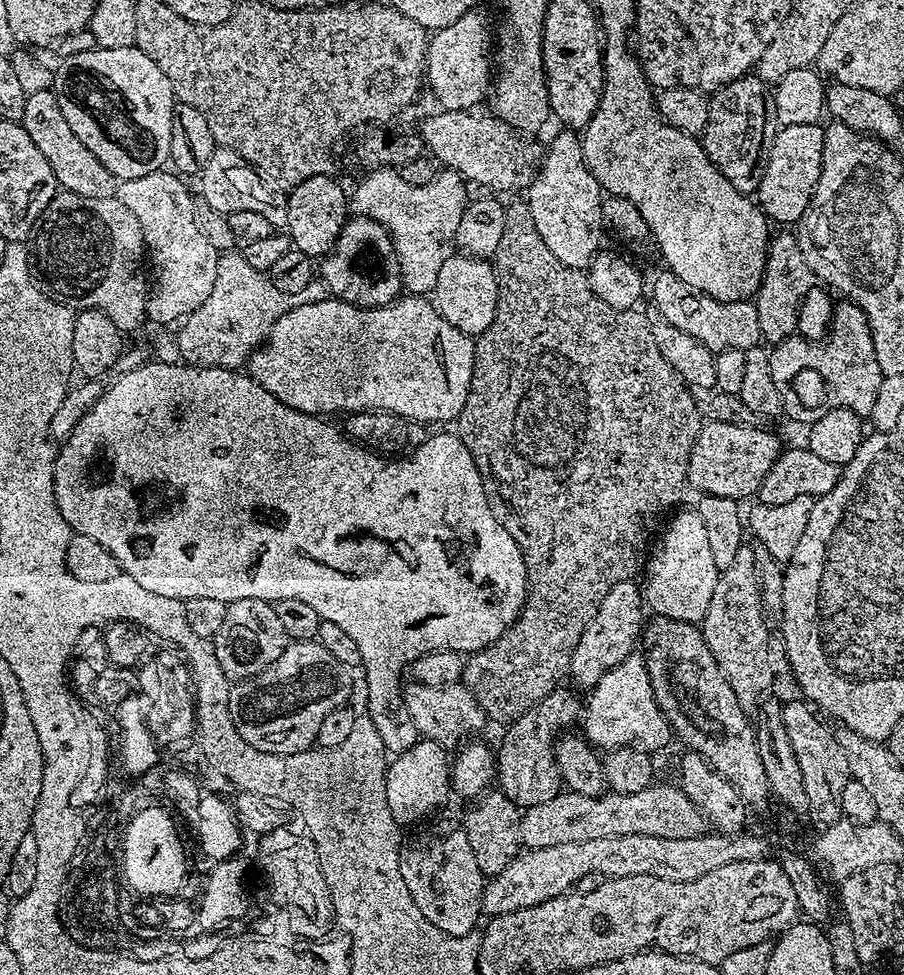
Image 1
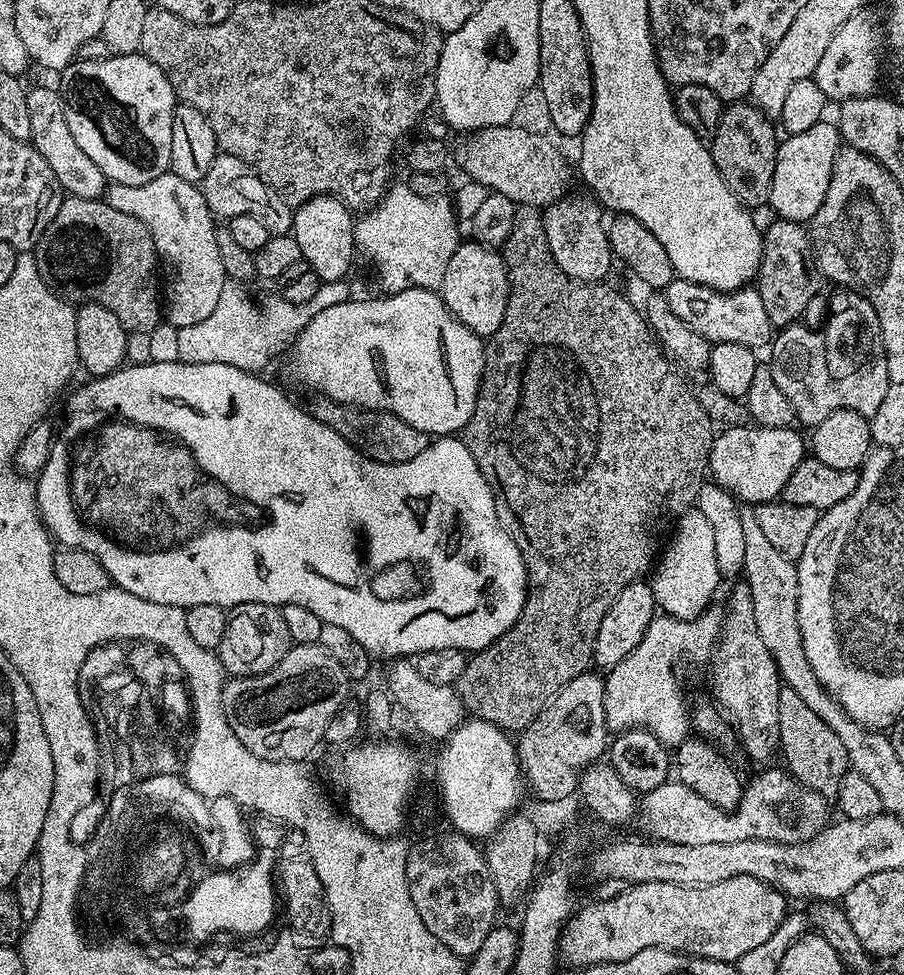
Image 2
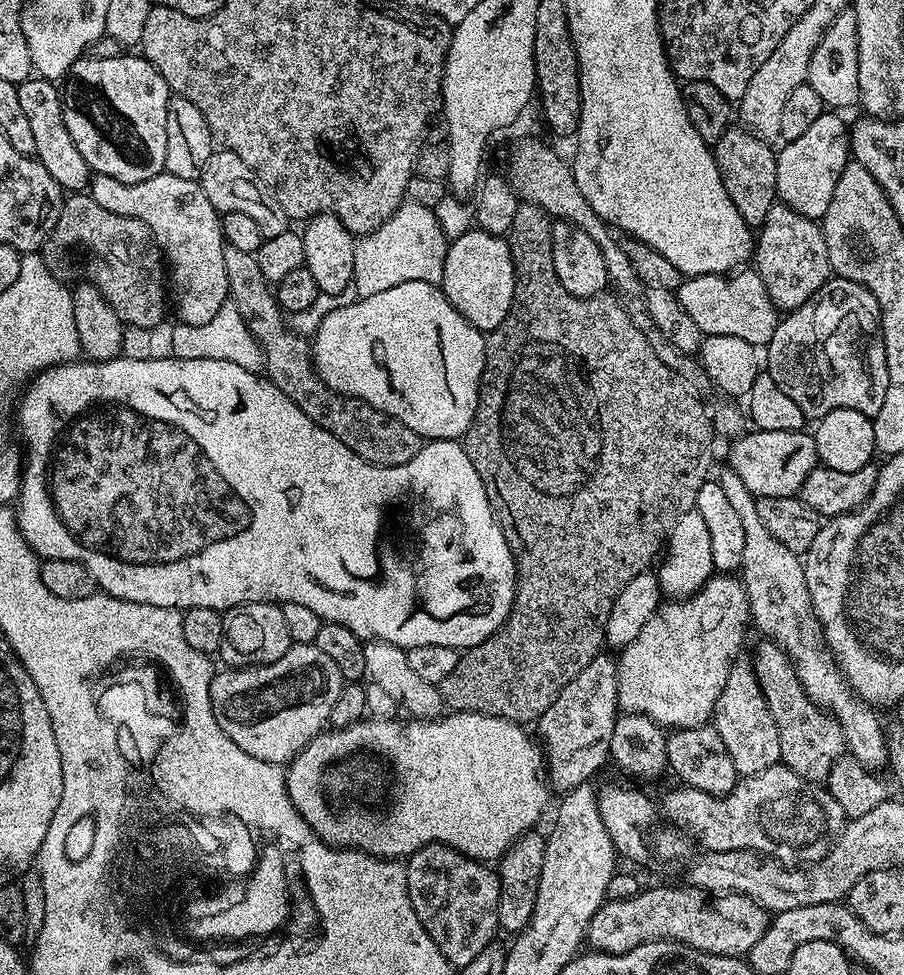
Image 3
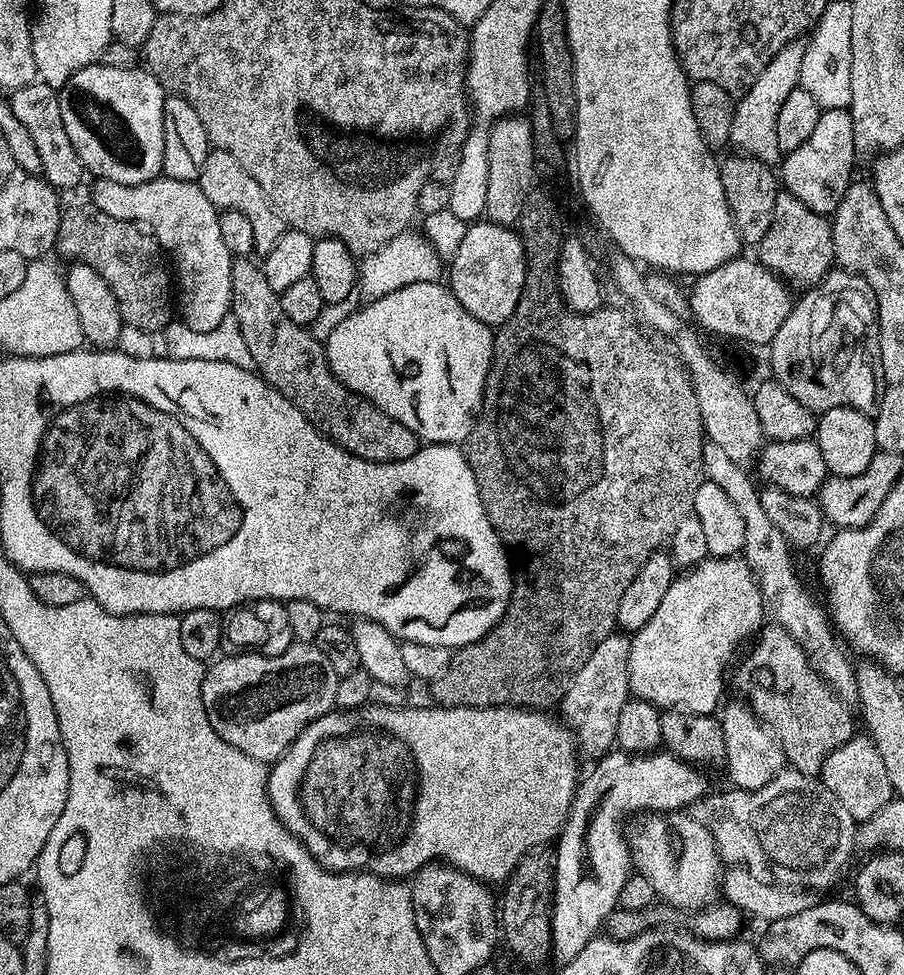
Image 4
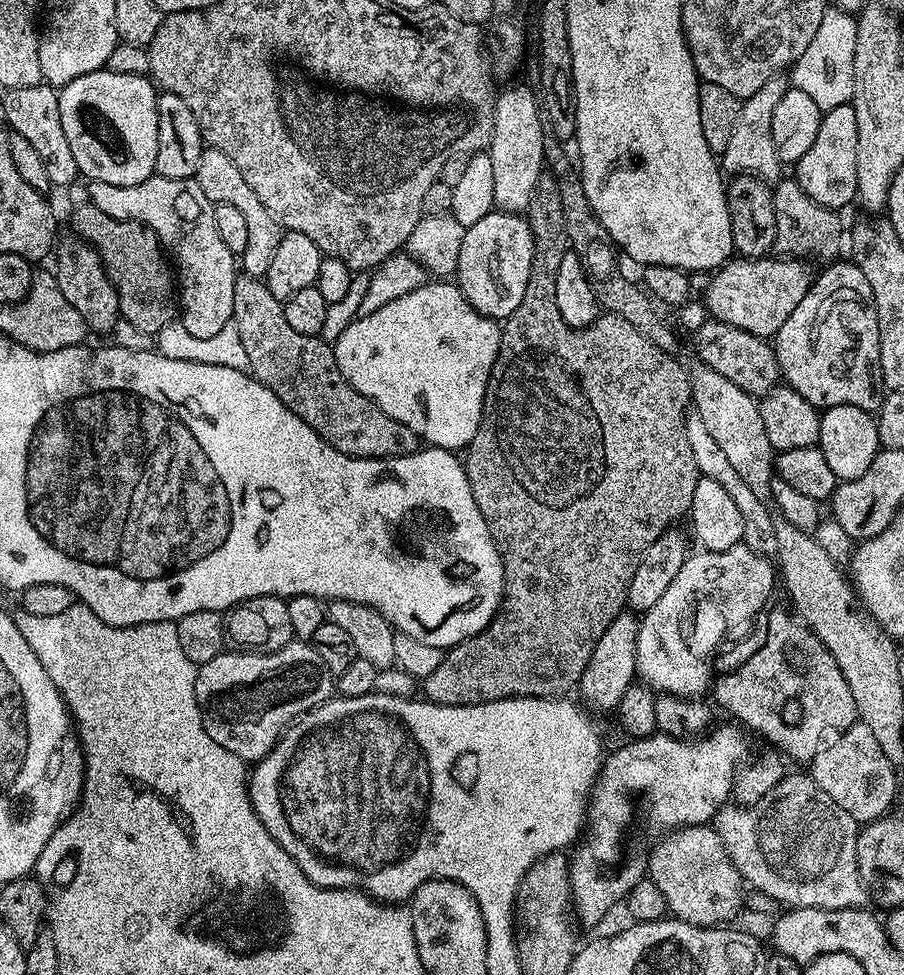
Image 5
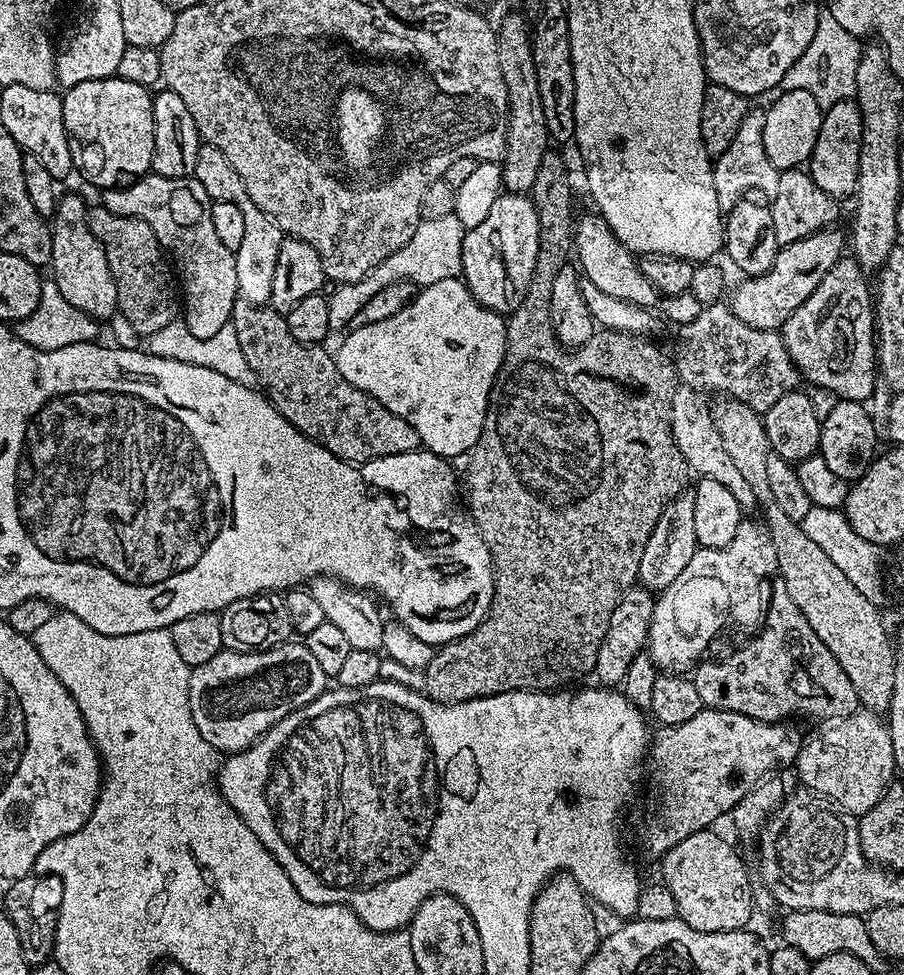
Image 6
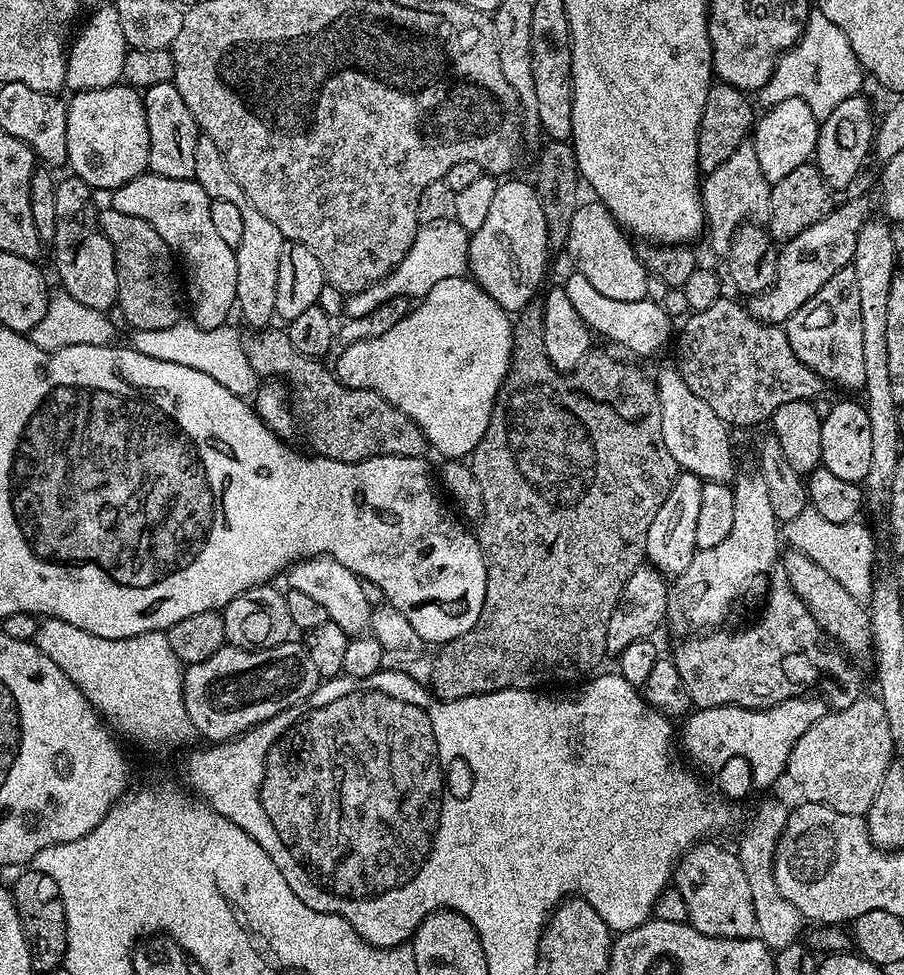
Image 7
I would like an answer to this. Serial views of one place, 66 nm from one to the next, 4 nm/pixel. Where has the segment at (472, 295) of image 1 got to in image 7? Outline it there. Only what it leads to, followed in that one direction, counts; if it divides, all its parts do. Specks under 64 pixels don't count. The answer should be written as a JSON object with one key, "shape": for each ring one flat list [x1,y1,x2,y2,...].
{"shape":[[507,180,497,183,486,222,471,233,467,271,505,312,519,314,537,299,541,291,540,283,548,268,550,245,546,214,542,214,542,202,535,187,529,181,527,184,524,180]]}

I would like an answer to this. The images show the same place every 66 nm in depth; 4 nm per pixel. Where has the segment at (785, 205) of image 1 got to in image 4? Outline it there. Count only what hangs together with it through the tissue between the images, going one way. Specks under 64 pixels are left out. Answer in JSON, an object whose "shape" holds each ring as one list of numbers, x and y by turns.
{"shape":[[826,108,810,136,797,149,783,157,778,180,783,191,794,194,802,206,810,206,820,216,831,217,842,202,846,190,854,183,852,171,858,157,854,150,854,122,847,108]]}

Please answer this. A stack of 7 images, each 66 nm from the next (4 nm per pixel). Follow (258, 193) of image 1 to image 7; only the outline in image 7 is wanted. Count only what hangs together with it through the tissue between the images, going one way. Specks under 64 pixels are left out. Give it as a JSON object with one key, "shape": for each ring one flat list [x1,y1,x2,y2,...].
{"shape":[[197,135,194,146,194,174,196,183,206,190,209,200,221,200,222,202,234,202,242,213,242,238,234,249,236,265,238,266,238,286,236,287,236,303,238,312,244,315,244,320,252,330,263,330,273,323,276,316,274,297,278,295,278,257,282,255,282,246,286,242,282,230,262,214,246,198,246,190,238,186,238,182,230,174,230,170,224,161,222,150,210,142,206,135]]}

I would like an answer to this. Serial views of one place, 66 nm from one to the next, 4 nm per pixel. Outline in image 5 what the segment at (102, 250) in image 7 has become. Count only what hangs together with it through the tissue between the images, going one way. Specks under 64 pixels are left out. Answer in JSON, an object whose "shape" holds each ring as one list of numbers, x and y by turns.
{"shape":[[68,234,63,240,64,237,54,248,54,257,56,256,54,275,58,290,62,290,62,298,70,302,74,310,78,310,80,319,87,326,89,333,110,331,116,323,118,325,121,323,122,317,118,294,106,274,99,254,75,234]]}

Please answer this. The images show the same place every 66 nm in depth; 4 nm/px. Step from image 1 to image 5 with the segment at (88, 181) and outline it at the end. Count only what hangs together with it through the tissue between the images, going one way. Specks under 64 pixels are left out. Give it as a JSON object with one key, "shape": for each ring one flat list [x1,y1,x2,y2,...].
{"shape":[[41,83,38,86,22,86,10,88,4,95,4,120,12,132,22,134,26,142,31,142,34,151,42,158,46,166,46,174,50,174,50,182,53,186,60,184,72,184,78,180,80,171,78,162,74,162,74,153,66,142,66,134,62,130,62,117,58,114,59,91,51,84]]}

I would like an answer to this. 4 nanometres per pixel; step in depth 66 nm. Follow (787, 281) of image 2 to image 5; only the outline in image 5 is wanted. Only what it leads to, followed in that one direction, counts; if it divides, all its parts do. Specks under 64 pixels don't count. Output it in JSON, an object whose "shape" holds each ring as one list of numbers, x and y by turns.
{"shape":[[784,178,772,188,772,201,774,202,774,222,776,223,776,237,774,238,774,252,780,258,803,258,805,261,824,260,823,262,832,262,837,259,836,256,840,252,840,216,841,213,834,208,827,208,818,202,814,202,814,198,810,198,810,194,806,194,806,190,802,190,802,186,795,178]]}

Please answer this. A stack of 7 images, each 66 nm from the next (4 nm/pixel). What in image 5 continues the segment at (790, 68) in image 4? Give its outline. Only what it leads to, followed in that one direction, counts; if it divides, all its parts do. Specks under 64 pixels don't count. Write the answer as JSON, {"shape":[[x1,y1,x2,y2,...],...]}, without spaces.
{"shape":[[780,74,771,76,766,86,758,90,758,94,750,94,750,98,741,103,738,118,734,122,734,131,730,137,730,146,726,146,722,154,722,168,725,173,756,176,765,182,776,182,781,179,782,163,778,151,774,148,771,127,774,110,777,109,784,92,790,87,789,81,785,77,783,80,782,77]]}

